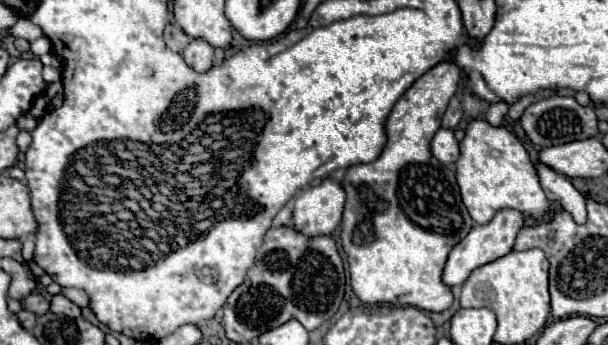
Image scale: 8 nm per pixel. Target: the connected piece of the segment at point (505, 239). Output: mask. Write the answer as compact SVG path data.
M502 209L496 213L496 217L488 223L488 225L476 225L448 255L448 261L444 265L444 273L442 273L442 281L444 285L448 285L450 289L454 287L462 287L464 281L470 277L470 273L486 263L492 263L500 257L504 257L506 253L512 251L514 239L518 235L518 231L524 225L524 215L512 209Z

